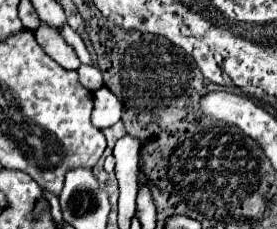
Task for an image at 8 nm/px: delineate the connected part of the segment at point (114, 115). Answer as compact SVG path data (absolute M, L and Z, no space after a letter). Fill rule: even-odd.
M107 87L93 91L93 101L95 101L95 109L91 121L97 129L111 127L121 119L121 103Z

